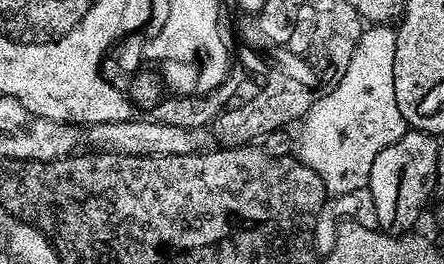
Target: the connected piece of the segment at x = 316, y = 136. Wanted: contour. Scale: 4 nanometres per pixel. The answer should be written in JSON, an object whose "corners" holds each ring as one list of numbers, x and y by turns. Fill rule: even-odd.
{"corners":[[373,24,362,29,361,38,355,44,355,52,351,56,351,64,347,64,347,72,338,82,332,83,330,94,322,93,311,104,311,108,300,119,301,135,297,138,296,157,300,158,311,172,323,180,326,191,336,196,355,192,368,187,371,176,371,164,383,148,395,144,407,132,403,116,399,112,399,104,395,104,395,40,397,31,381,24]]}

